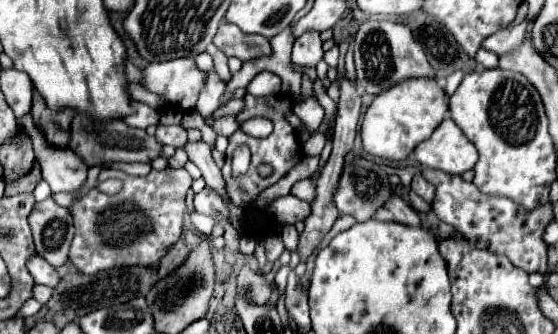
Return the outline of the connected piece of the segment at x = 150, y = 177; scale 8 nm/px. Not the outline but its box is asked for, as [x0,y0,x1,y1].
[69,168,193,274]

